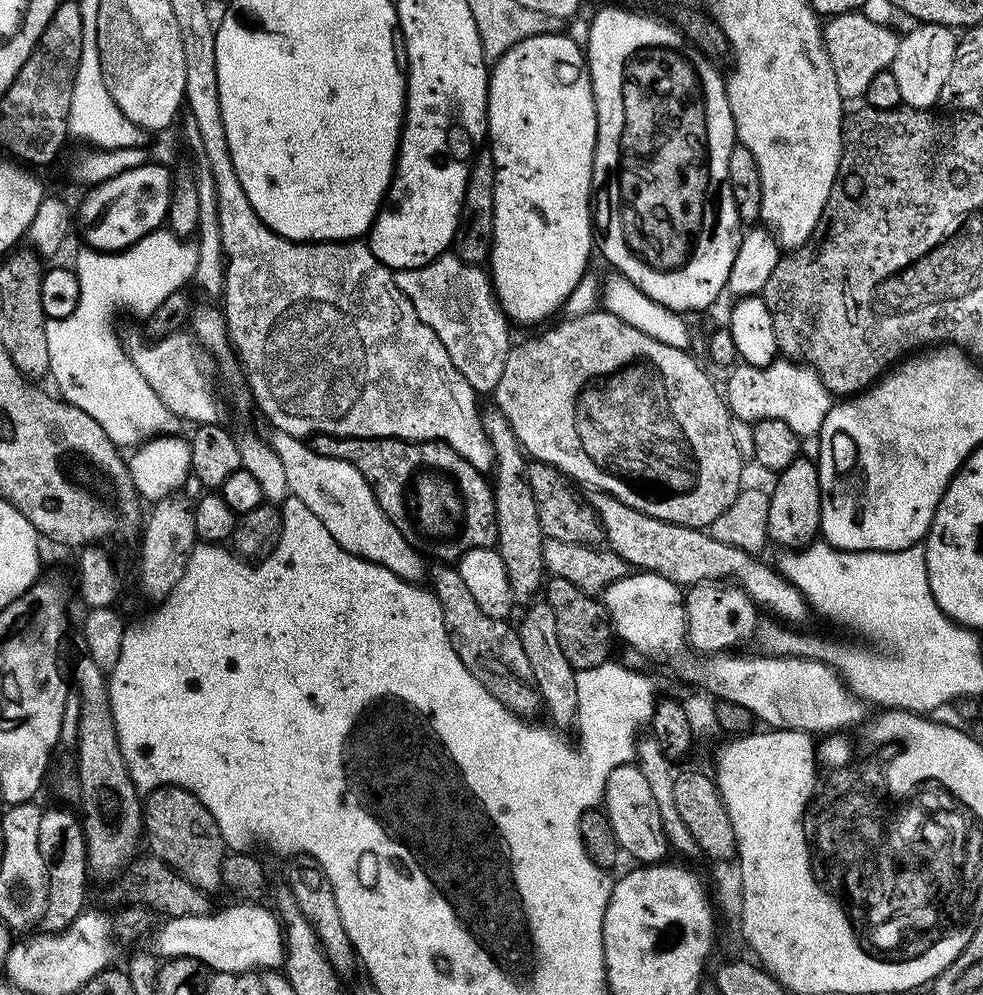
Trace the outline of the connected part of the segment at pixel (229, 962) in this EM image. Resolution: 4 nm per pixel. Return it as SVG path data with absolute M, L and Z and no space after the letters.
M232 902L217 916L169 917L158 932L155 951L165 959L182 956L198 960L213 973L241 974L251 968L279 969L284 963L284 925L271 907L264 906L260 902Z

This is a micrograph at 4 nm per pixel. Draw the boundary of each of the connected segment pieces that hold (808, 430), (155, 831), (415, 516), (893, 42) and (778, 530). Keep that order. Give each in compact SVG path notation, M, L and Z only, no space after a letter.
M776 358L771 364L764 367L756 367L740 362L727 373L727 376L726 403L737 421L755 422L766 418L778 418L782 422L787 422L790 425L790 430L797 432L801 438L815 437L819 433L822 422L834 403L832 393L824 385L819 374L810 367L797 364L795 360Z
M167 787L147 793L142 800L142 811L147 851L204 892L215 894L221 891L220 871L226 845L210 810L184 788Z
M321 432L315 433L311 437L310 447L312 451L317 452L320 456L329 456L330 458L338 458L350 462L362 474L362 478L366 478L366 482L370 482L370 490L374 490L374 498L378 498L378 506L382 506L382 510L386 514L386 518L390 518L390 522L394 522L394 526L398 526L398 530L402 534L402 538L406 538L406 542L421 553L427 554L429 557L437 556L435 559L440 562L456 562L461 556L464 556L470 550L475 548L490 548L496 542L496 498L494 488L491 483L486 481L485 473L479 472L470 462L466 462L466 458L462 458L462 454L458 454L449 444L442 444L438 440L421 440L419 442L409 442L406 440L393 440L391 438L361 438L358 436L327 436Z
M863 11L847 12L841 16L831 17L823 25L824 48L828 51L830 62L838 82L841 97L863 97L866 86L870 86L874 74L891 69L894 54L900 41L897 33L892 33L884 24L875 24Z
M801 454L786 470L775 477L776 485L770 488L770 522L768 539L774 545L781 544L784 550L799 550L808 547L820 536L820 472L816 460Z

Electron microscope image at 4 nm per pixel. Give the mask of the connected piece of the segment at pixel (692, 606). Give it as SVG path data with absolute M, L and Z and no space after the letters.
M712 582L707 584L693 584L687 589L684 601L688 611L688 637L691 647L696 647L700 654L724 654L729 650L736 650L739 644L744 644L748 639L755 637L758 632L758 609L750 597L744 595L741 588L731 582Z

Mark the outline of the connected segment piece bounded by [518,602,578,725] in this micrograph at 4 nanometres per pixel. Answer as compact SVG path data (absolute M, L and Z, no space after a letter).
M546 602L533 603L528 613L518 623L522 650L526 650L526 658L530 658L530 666L534 669L534 678L540 691L543 707L557 720L555 723L572 724L576 718L578 694L576 693L577 669L566 658L566 650L562 650L562 642L558 642L558 622L554 622L554 610Z

